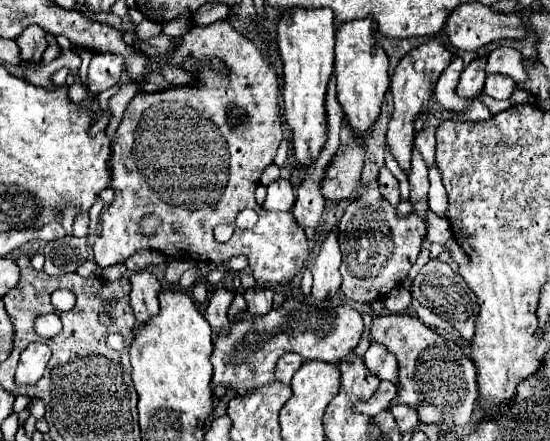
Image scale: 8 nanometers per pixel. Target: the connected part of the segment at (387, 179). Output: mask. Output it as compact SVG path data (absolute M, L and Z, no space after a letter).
M386 166L380 170L380 176L378 176L378 186L380 186L380 194L382 194L382 198L386 198L392 206L398 206L398 204L400 204L398 180L394 178L394 174L392 174Z

